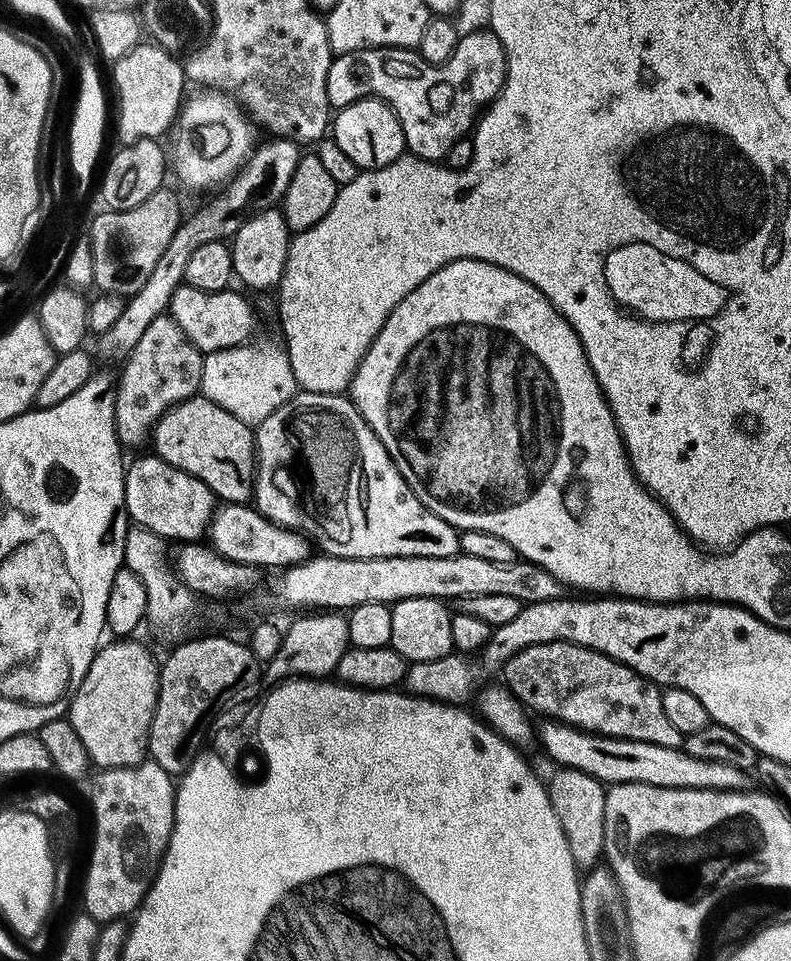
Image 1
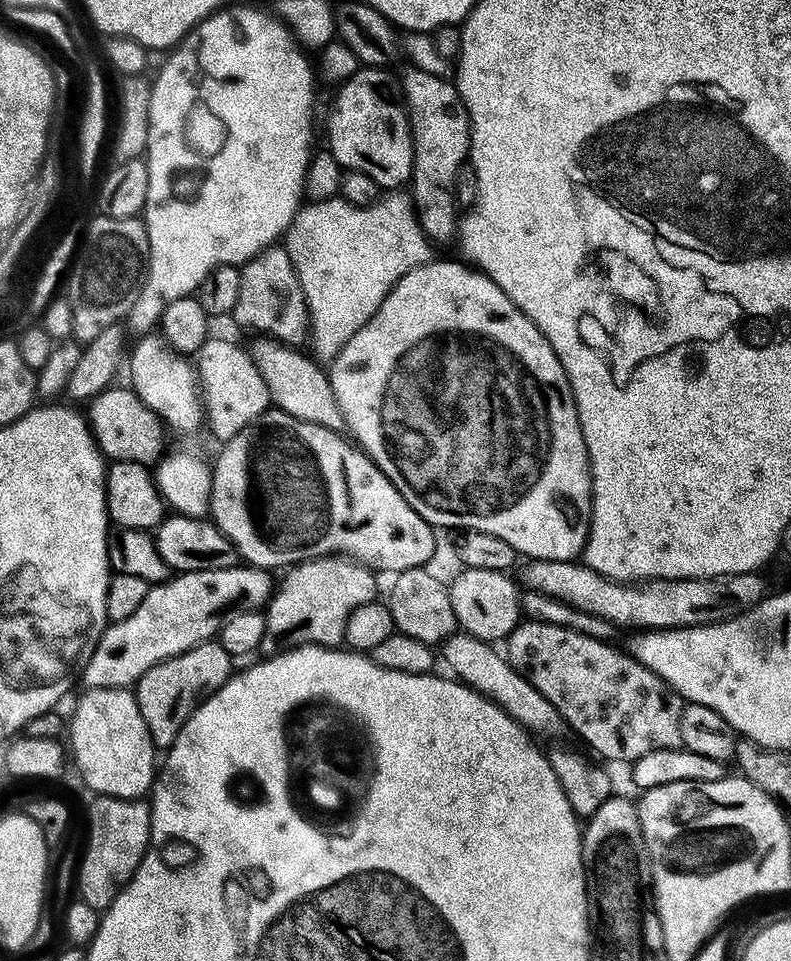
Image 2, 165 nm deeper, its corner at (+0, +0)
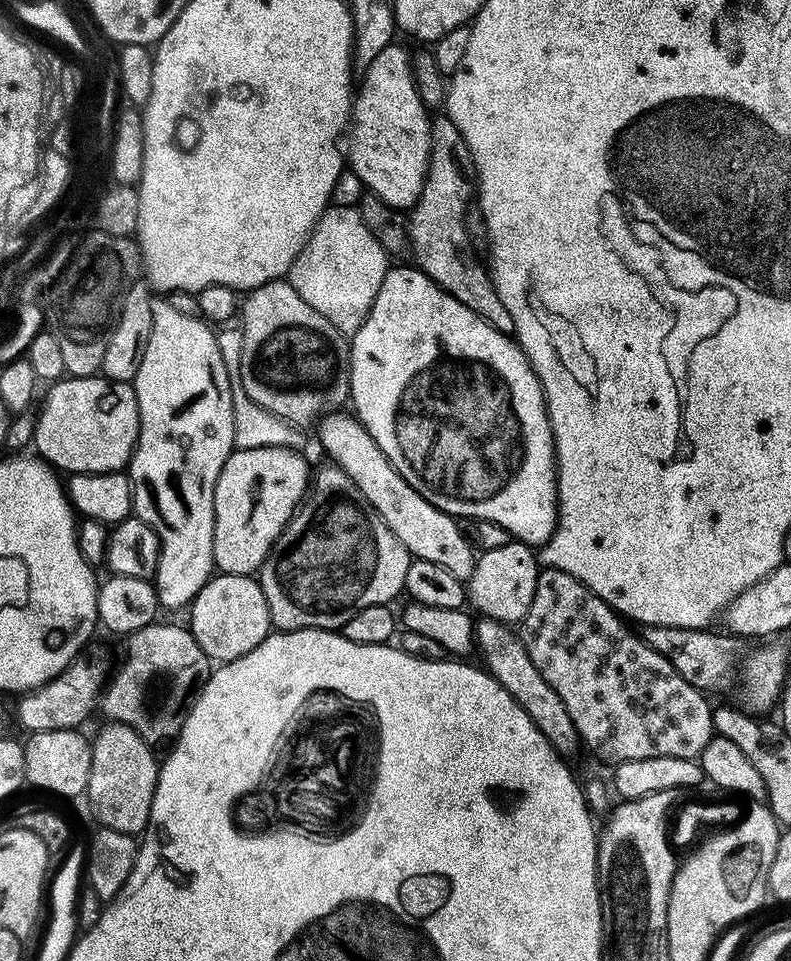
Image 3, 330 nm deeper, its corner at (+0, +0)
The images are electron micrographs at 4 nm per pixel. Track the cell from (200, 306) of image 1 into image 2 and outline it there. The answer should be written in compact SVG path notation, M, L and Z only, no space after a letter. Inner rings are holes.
M256 338L253 340L256 341L253 342L252 348L250 347L251 359L256 364L258 374L265 380L271 396L271 403L279 411L290 414L302 422L314 422L320 426L337 430L345 427L344 415L338 406L338 398L334 398L332 383L328 381L328 372L325 369L320 369L319 366L321 367L321 365L307 351L305 351L306 353L300 352L304 350L290 344L284 344L281 340L271 338Z

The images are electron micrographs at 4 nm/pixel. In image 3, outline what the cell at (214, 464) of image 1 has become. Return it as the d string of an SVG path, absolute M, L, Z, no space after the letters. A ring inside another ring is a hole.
M97 374L61 378L49 388L44 405L35 413L34 448L40 459L64 474L124 472L132 461L140 433L135 387Z

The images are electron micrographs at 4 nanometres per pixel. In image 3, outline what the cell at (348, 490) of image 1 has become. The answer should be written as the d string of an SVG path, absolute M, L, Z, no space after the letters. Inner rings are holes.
M282 447L237 448L229 454L228 461L222 466L222 470L218 474L218 482L214 486L214 554L212 555L212 559L215 567L219 569L221 573L229 576L252 576L253 573L263 566L273 542L282 534L282 530L288 524L288 519L296 513L296 507L300 505L300 501L304 498L304 493L308 491L310 468L308 472L308 464L302 457L304 456L301 455L299 451Z

